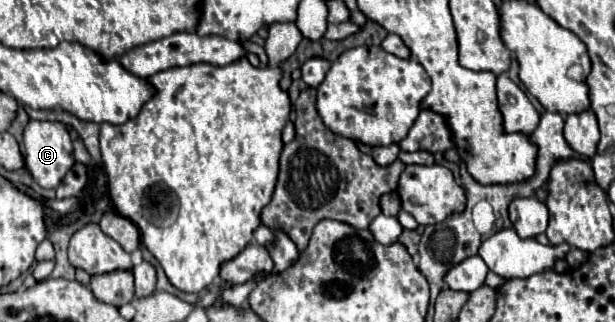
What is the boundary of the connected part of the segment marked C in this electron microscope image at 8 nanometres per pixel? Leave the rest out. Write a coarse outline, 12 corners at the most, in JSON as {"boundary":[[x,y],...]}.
{"boundary":[[60,122],[24,128],[26,168],[42,188],[56,188],[74,166]]}

